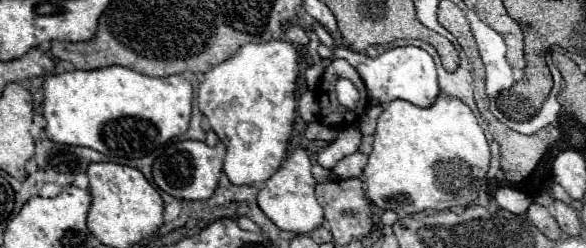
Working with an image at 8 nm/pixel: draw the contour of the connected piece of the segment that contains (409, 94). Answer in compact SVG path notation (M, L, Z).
M407 45L407 47L395 47L391 51L385 51L379 57L367 57L363 53L355 53L351 49L345 49L347 57L343 57L345 47L341 47L341 51L337 53L337 59L345 59L349 61L361 75L369 99L373 103L389 103L395 99L403 99L409 101L417 107L431 107L435 103L435 99L439 97L439 83L437 83L437 71L435 71L435 63L433 57L419 47Z

